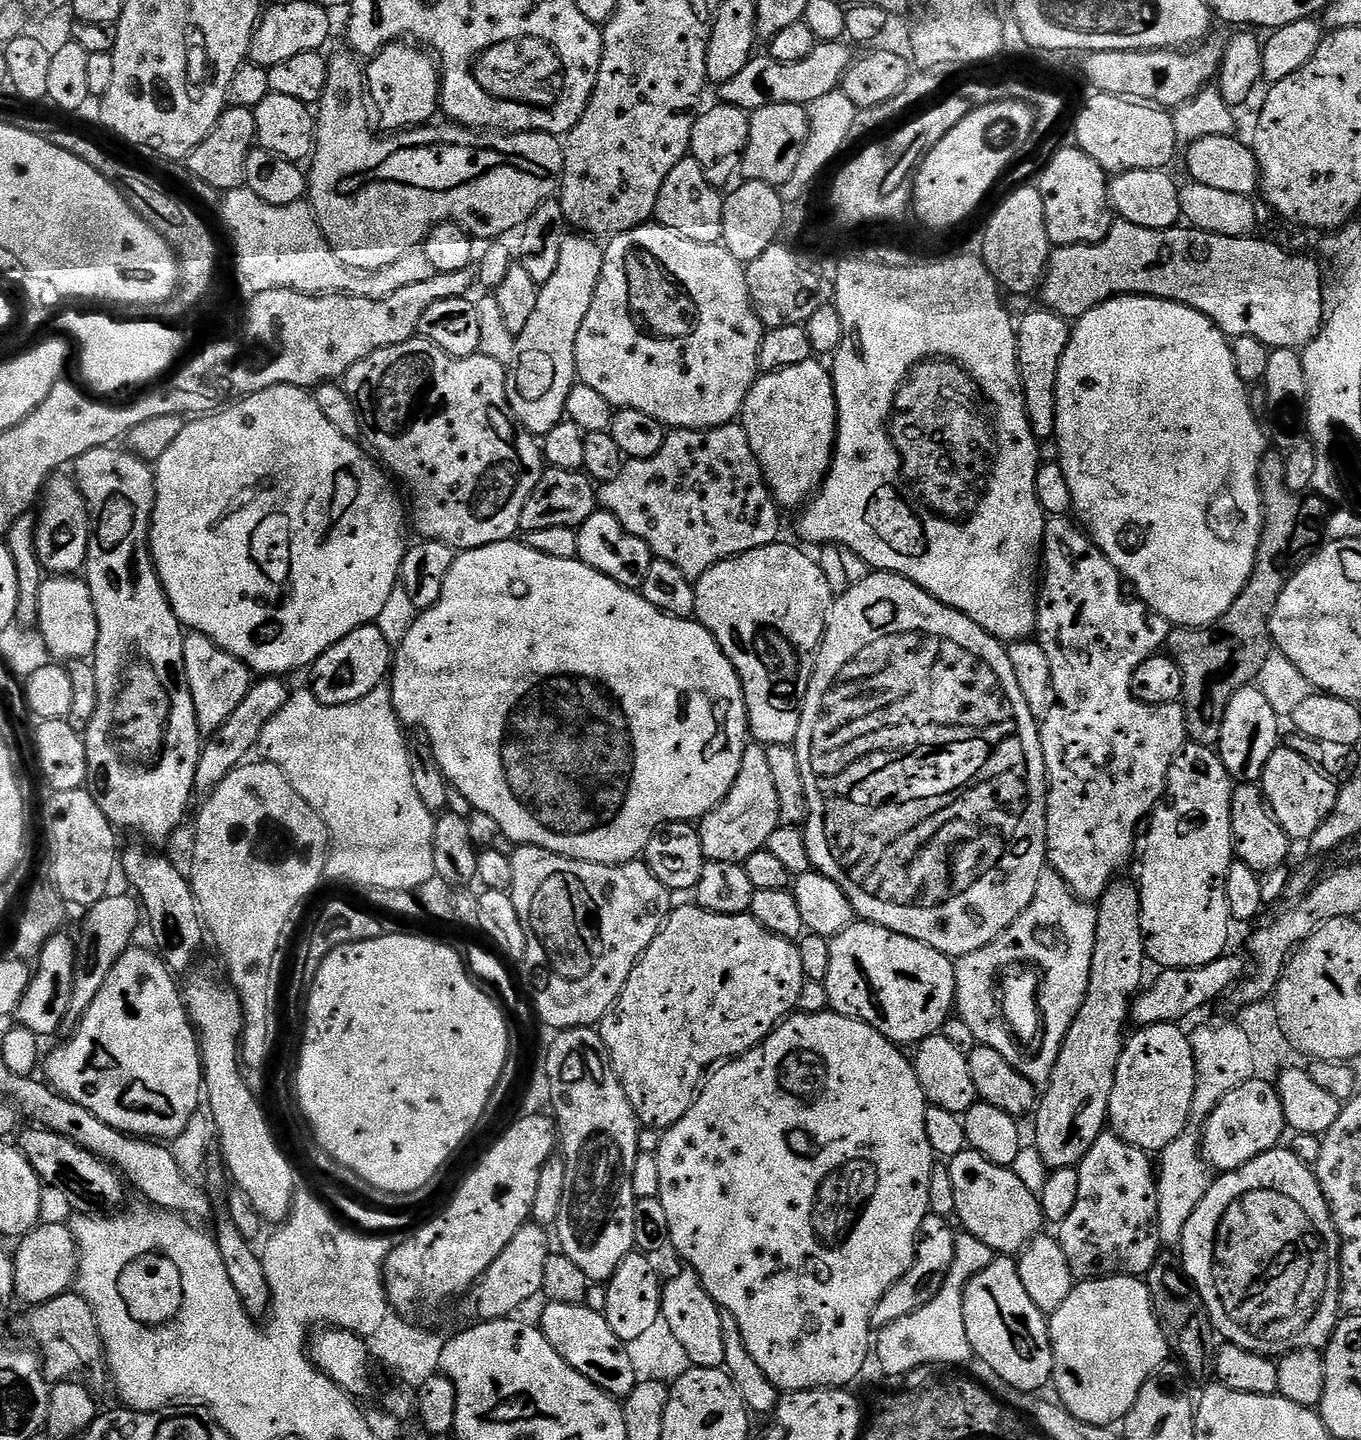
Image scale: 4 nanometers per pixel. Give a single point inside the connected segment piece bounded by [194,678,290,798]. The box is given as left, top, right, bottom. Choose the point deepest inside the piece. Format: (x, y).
(230, 746)

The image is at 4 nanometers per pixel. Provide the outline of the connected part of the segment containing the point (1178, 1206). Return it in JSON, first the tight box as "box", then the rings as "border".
{"box":[1156,1023,1258,1248],"border":[[[1237,1023],[1198,1026],[1194,1030],[1191,1029],[1189,1040],[1191,1049],[1194,1050],[1196,1064],[1196,1086],[1194,1102],[1191,1106],[1194,1122],[1190,1122],[1186,1131],[1174,1143],[1164,1148],[1158,1158],[1156,1189],[1158,1190],[1159,1236],[1161,1243],[1168,1248],[1179,1247],[1186,1222],[1190,1214],[1194,1214],[1198,1202],[1208,1192],[1212,1181],[1209,1167],[1201,1156],[1203,1133],[1200,1124],[1208,1119],[1226,1094],[1237,1089],[1243,1082],[1253,1079],[1257,1073],[1255,1070],[1258,1069],[1258,1061],[1253,1054],[1250,1040]]]}

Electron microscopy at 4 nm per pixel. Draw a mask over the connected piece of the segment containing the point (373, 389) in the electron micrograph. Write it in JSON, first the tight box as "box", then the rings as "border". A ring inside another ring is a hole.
{"box":[342,338,546,552],"border":[[[413,338],[398,346],[386,346],[374,354],[370,354],[370,358],[362,358],[362,362],[350,366],[350,370],[342,377],[342,387],[348,391],[348,397],[356,403],[356,408],[360,411],[360,430],[363,439],[365,441],[368,439],[369,445],[367,444],[367,447],[379,457],[383,467],[397,481],[399,481],[398,479],[404,480],[409,494],[412,495],[410,524],[415,535],[416,532],[420,535],[417,537],[442,542],[453,550],[469,552],[471,548],[481,548],[503,540],[513,539],[520,532],[520,519],[522,518],[522,509],[526,507],[526,498],[530,498],[534,486],[538,486],[538,478],[542,478],[546,461],[537,437],[521,427],[514,419],[512,412],[509,411],[507,378],[508,373],[505,365],[499,364],[494,358],[481,354],[458,358],[446,354],[446,350],[442,350],[437,344],[431,344],[429,340],[423,338]]]}

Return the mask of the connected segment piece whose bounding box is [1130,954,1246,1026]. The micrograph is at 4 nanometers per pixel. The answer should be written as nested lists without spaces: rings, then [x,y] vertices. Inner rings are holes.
[[[1225,954],[1214,962],[1197,968],[1165,968],[1159,973],[1161,976],[1149,983],[1133,999],[1130,1013],[1131,1023],[1136,1026],[1150,1024],[1175,1024],[1184,1022],[1187,1016],[1195,1014],[1199,1008],[1212,1004],[1223,992],[1231,993],[1234,986],[1245,979],[1244,960],[1240,956]],[[1149,987],[1149,988],[1148,988]],[[1148,988],[1148,989],[1147,989]]]

